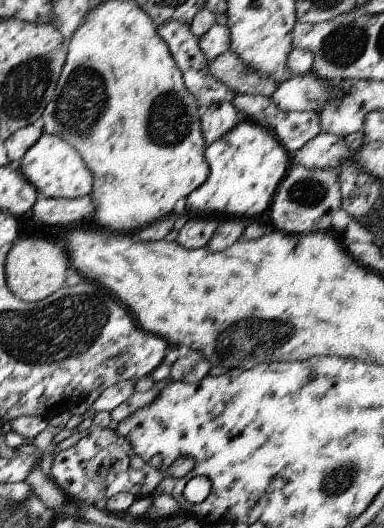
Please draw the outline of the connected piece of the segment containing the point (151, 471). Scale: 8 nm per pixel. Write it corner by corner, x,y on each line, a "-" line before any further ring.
94,427
91,433
77,444
55,454
50,468
50,478
71,500
96,506
104,498
112,498
118,492
131,492
136,498
150,497
158,483
167,476
166,471
146,464
138,456
129,441
118,436
110,428

